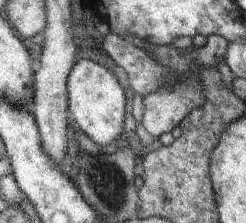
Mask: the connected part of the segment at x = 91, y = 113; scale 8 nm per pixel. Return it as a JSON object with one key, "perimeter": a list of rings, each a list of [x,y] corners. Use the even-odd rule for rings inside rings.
{"perimeter":[[[79,59],[79,61],[74,63],[73,69],[69,72],[67,89],[68,110],[74,125],[103,149],[106,149],[111,142],[118,140],[124,128],[125,105],[127,105],[127,101],[125,100],[124,89],[115,77],[115,74],[91,59]]]}

